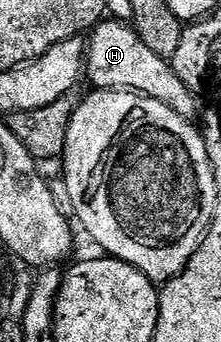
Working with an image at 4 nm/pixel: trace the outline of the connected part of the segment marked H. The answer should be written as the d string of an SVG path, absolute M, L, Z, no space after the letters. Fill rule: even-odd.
M106 18L88 33L84 75L93 83L94 89L138 92L140 96L149 96L155 102L163 102L163 106L175 110L179 118L190 122L198 119L197 93L185 85L170 61L159 58L159 54L144 44L143 38L139 38L139 34L128 23Z

